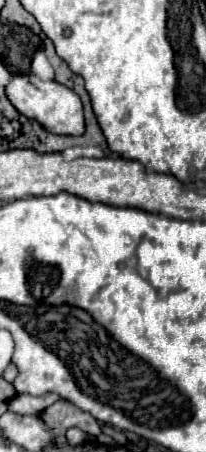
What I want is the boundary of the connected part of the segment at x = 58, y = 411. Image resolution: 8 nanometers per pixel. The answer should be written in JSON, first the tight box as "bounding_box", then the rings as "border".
{"bounding_box":[41,400,101,436],"border":[[[57,400],[49,408],[45,408],[41,420],[45,422],[47,430],[51,430],[53,436],[63,436],[73,426],[77,426],[83,432],[91,432],[91,434],[95,432],[95,436],[101,432],[97,420],[91,414],[81,412],[75,404],[67,400]]]}

